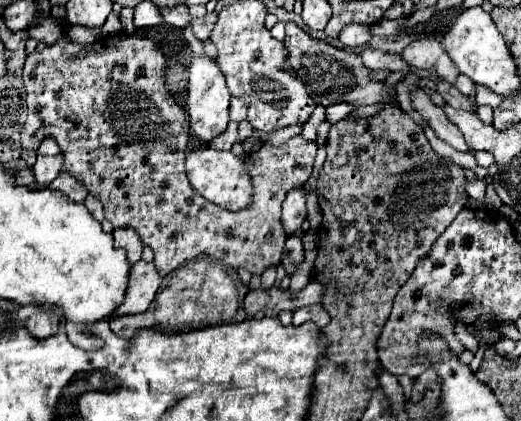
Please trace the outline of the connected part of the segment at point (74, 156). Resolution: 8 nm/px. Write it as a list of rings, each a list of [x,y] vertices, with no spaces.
[[[58,20],[58,24],[62,26],[62,36],[44,52],[28,54],[24,64],[28,120],[22,128],[22,148],[38,150],[44,138],[54,138],[64,152],[64,172],[80,178],[88,192],[102,202],[104,216],[114,228],[130,226],[140,234],[142,244],[154,250],[154,266],[160,276],[168,276],[186,260],[202,254],[230,268],[246,268],[250,274],[262,274],[268,266],[278,266],[286,242],[286,232],[280,224],[280,206],[288,190],[308,180],[318,146],[302,136],[294,136],[282,146],[260,146],[260,150],[244,158],[248,174],[258,174],[252,176],[252,184],[258,186],[258,202],[238,212],[210,204],[192,190],[184,172],[190,126],[186,110],[166,90],[166,62],[160,48],[152,40],[128,34],[102,36],[94,44],[82,46],[68,38],[68,20]]]

